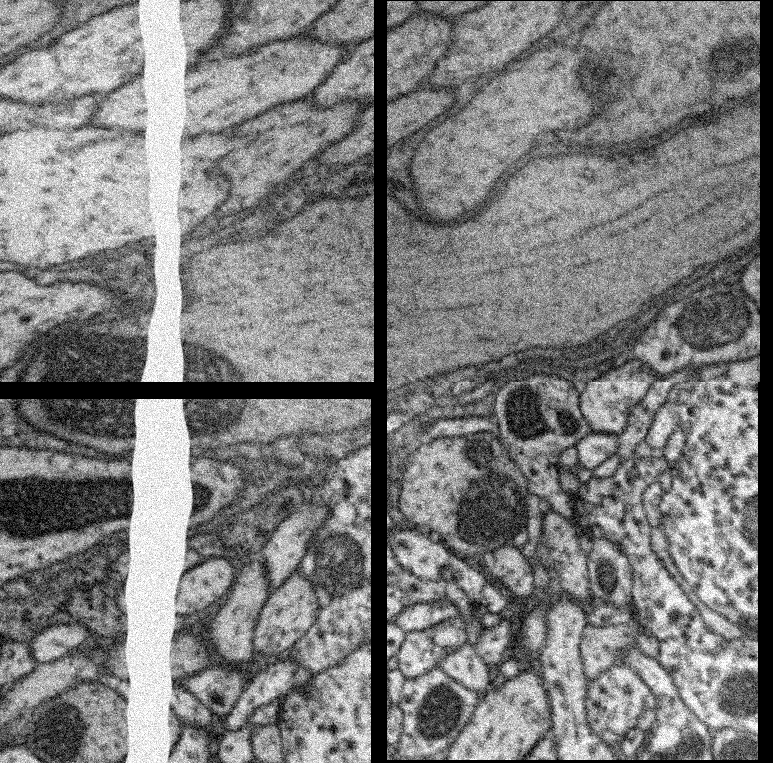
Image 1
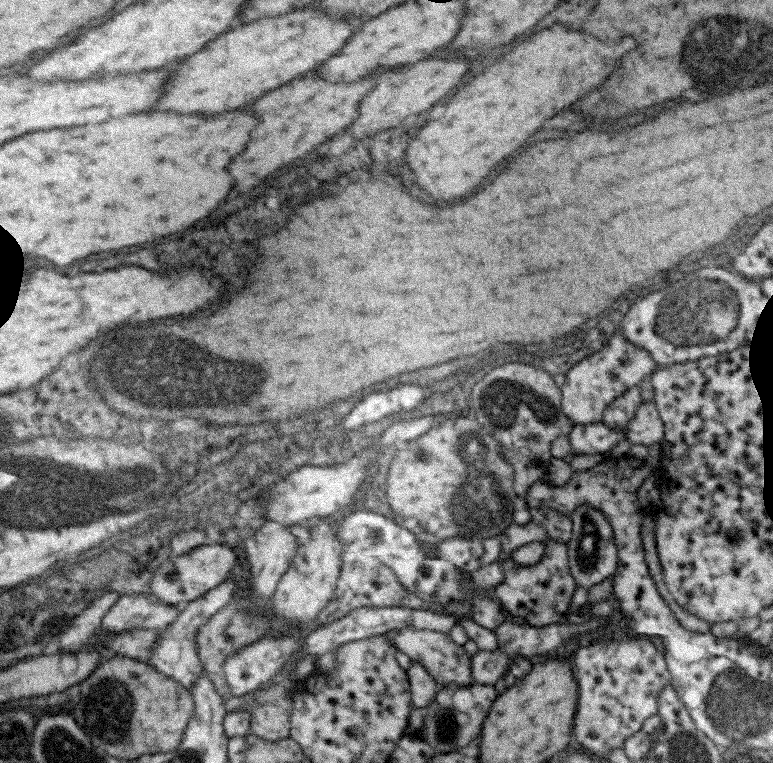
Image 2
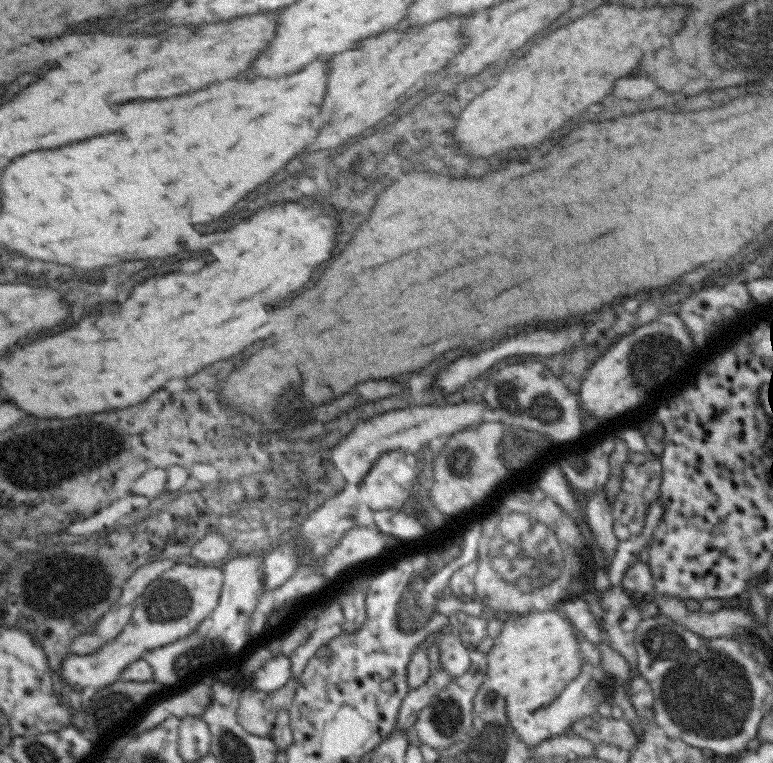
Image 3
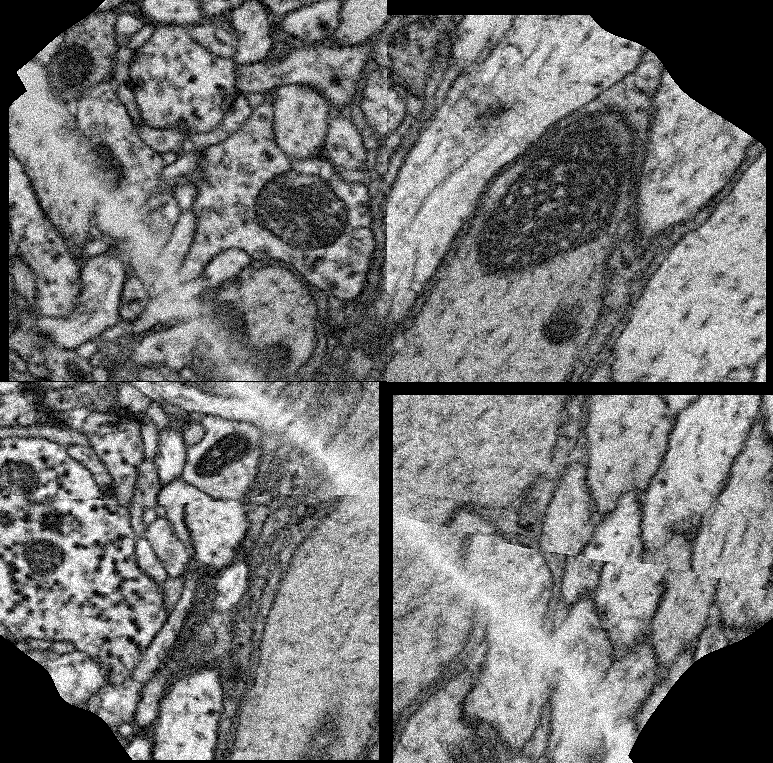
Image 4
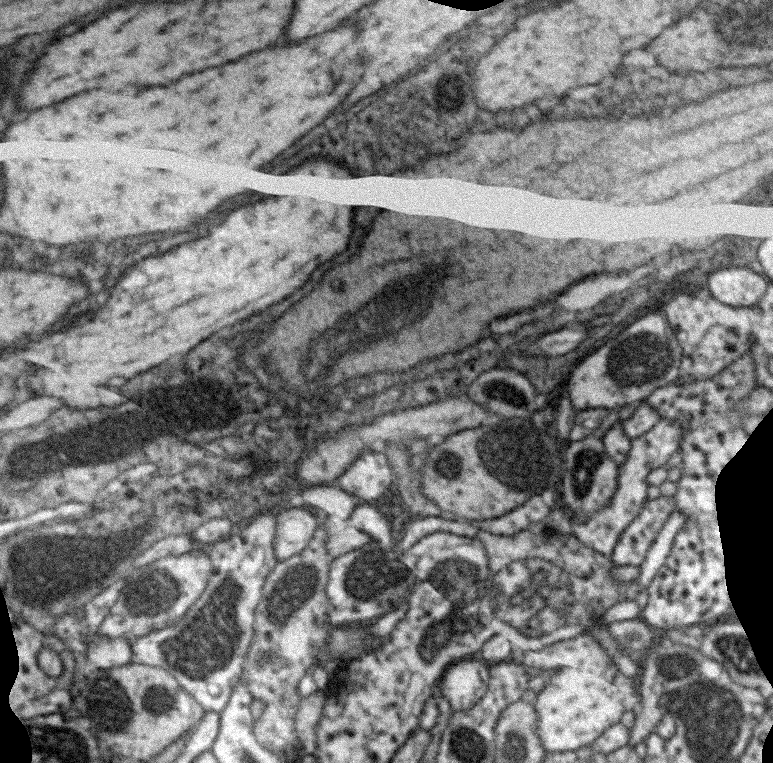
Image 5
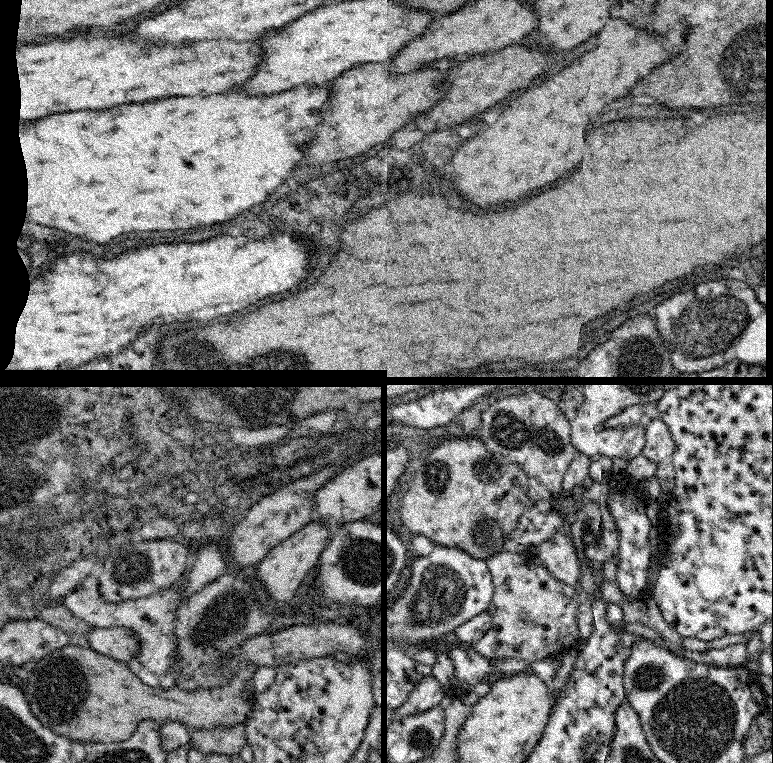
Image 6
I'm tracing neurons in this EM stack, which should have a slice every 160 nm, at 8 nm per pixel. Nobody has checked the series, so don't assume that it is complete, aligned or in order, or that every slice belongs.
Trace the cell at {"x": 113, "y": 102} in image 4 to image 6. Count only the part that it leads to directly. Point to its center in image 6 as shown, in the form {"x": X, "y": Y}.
{"x": 408, "y": 740}

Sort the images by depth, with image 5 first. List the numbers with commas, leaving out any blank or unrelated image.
5, 3, 6, 2, 1, 4

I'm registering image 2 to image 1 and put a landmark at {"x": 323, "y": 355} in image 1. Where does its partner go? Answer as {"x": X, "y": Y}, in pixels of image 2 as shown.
{"x": 310, "y": 351}

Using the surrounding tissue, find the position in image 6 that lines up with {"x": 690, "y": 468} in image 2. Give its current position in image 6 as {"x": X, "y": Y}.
{"x": 695, "y": 488}

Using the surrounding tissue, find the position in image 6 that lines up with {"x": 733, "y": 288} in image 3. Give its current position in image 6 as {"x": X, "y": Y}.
{"x": 726, "y": 286}

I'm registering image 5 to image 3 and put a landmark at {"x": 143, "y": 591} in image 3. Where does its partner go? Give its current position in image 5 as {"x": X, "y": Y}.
{"x": 136, "y": 580}

